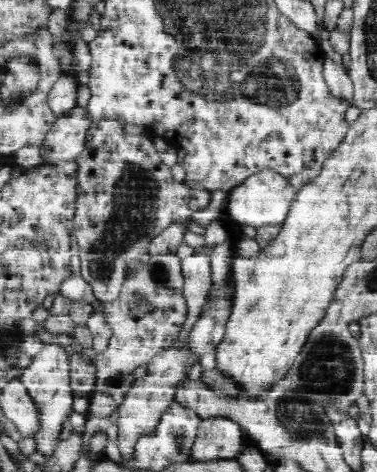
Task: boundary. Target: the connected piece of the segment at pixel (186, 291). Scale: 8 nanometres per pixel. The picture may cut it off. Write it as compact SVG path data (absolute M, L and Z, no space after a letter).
M185 255L181 260L181 269L183 287L180 291L188 310L183 329L181 329L177 340L172 344L178 347L186 344L188 334L194 326L197 315L199 315L199 309L205 303L207 289L211 285L211 268L209 268L209 259L205 255Z

